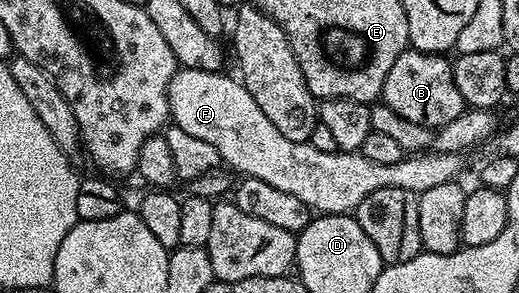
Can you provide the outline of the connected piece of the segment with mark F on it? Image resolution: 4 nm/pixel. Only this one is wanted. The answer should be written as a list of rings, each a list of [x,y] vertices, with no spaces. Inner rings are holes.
[[[185,67],[177,70],[176,75],[168,86],[168,113],[171,122],[177,127],[186,129],[193,137],[199,137],[201,141],[207,141],[209,145],[214,145],[218,149],[221,160],[233,172],[241,171],[241,176],[258,181],[266,181],[266,185],[274,185],[274,189],[282,189],[282,193],[290,193],[298,197],[313,212],[326,215],[342,215],[355,212],[356,206],[374,189],[410,189],[414,192],[434,189],[434,185],[446,185],[457,178],[460,171],[461,156],[454,153],[442,153],[435,149],[419,155],[408,155],[398,165],[378,165],[370,161],[370,157],[360,154],[359,151],[323,151],[314,149],[311,141],[299,143],[290,141],[290,137],[282,137],[274,125],[258,109],[258,101],[250,97],[250,93],[244,87],[239,78],[224,75],[220,71],[199,71]]]

